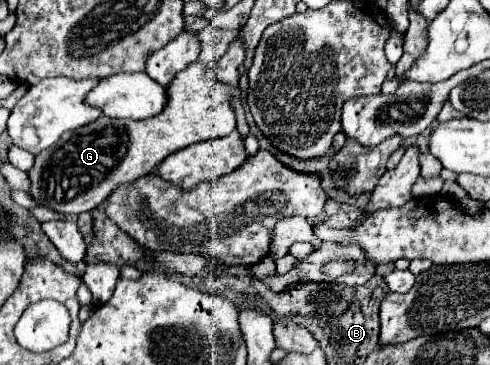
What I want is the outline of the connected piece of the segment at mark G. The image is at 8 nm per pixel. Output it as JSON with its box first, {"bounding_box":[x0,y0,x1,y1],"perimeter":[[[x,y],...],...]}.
{"bounding_box":[28,60,236,214],"perimeter":[[[198,60],[198,62],[192,62],[168,84],[168,106],[162,114],[148,120],[116,120],[116,118],[100,116],[96,122],[90,122],[72,132],[64,132],[62,138],[50,150],[44,150],[42,154],[36,156],[34,168],[28,172],[30,182],[32,182],[30,196],[36,202],[40,202],[40,206],[52,208],[62,214],[90,212],[96,206],[100,206],[114,188],[126,182],[134,182],[136,178],[148,174],[168,154],[196,142],[228,136],[234,130],[236,130],[236,114],[232,106],[232,86],[226,86],[224,82],[208,74],[206,64]]]}

